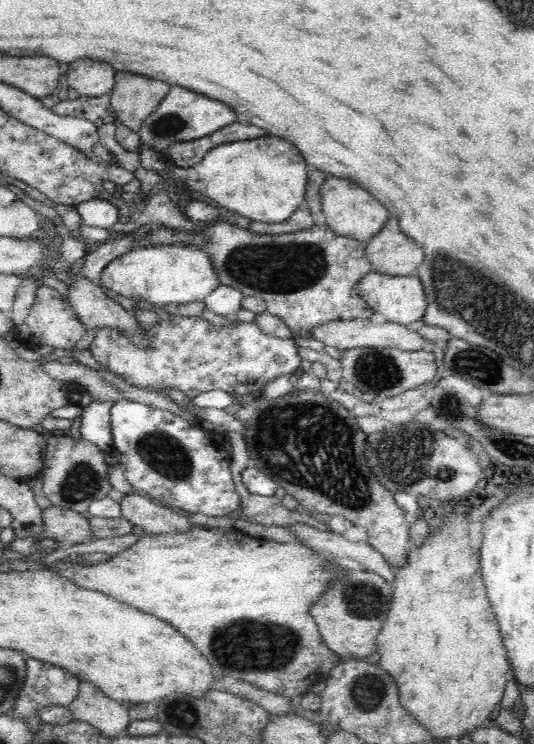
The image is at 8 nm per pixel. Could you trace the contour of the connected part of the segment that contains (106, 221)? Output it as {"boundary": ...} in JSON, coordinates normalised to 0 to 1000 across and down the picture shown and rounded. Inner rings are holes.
{"boundary":[[[176,265],[170,269],[152,272],[140,278],[150,294],[154,294],[154,301],[200,308],[208,313],[210,305],[228,296],[223,281],[191,266]]]}

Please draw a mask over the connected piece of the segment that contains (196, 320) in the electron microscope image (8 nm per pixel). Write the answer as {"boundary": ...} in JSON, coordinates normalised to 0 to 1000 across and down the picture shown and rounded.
{"boundary":[[[326,422],[318,430],[300,430],[292,441],[277,441],[272,452],[279,453],[281,468],[262,469],[262,465],[247,464],[240,453],[217,446],[210,441],[184,444],[174,462],[167,466],[180,481],[180,487],[206,493],[212,501],[232,504],[232,511],[247,519],[292,526],[301,520],[333,520],[341,527],[363,535],[390,524],[476,524],[476,532],[491,532],[479,524],[494,524],[494,519],[506,511],[524,504],[549,504],[562,489],[566,478],[558,473],[560,466],[547,454],[506,454],[494,452],[483,438],[474,433],[444,433],[436,440],[410,440],[397,437],[378,426],[345,426]]]}

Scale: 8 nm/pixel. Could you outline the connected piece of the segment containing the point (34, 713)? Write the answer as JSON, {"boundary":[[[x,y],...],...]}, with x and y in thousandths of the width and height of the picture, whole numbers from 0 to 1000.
{"boundary":[[[49,883],[47,906],[45,922],[37,927],[34,938],[30,938],[30,946],[21,952],[22,960],[30,960],[34,966],[43,969],[73,962],[92,950],[129,952],[137,946],[137,941],[142,941],[146,931],[150,931],[152,917],[146,915],[142,909],[84,888]]]}

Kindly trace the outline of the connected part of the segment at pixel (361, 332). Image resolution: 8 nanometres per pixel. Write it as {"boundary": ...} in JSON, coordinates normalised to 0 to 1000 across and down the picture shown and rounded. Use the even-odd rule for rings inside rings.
{"boundary":[[[693,429],[620,430],[612,434],[596,434],[577,444],[577,452],[592,458],[607,461],[614,468],[633,469],[639,474],[663,468],[730,468],[753,469],[760,473],[801,472],[807,473],[813,462],[794,457],[783,446],[768,446],[755,435],[723,433],[717,437],[700,437]]]}

